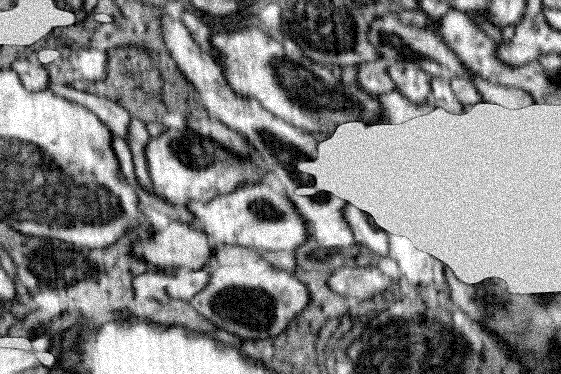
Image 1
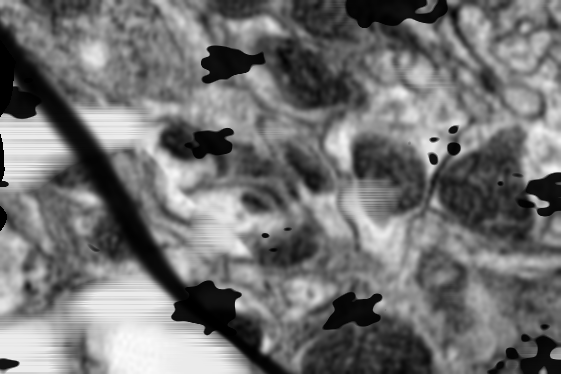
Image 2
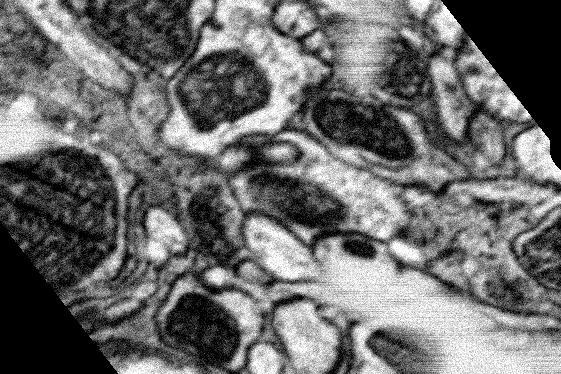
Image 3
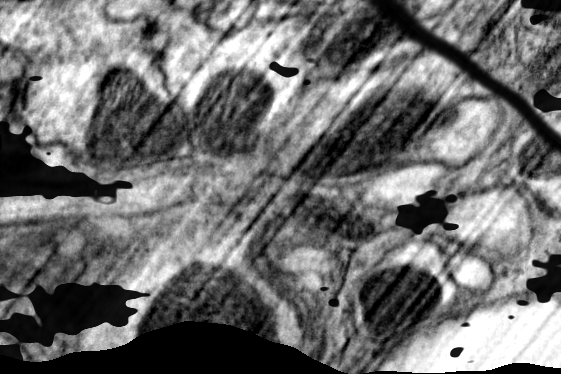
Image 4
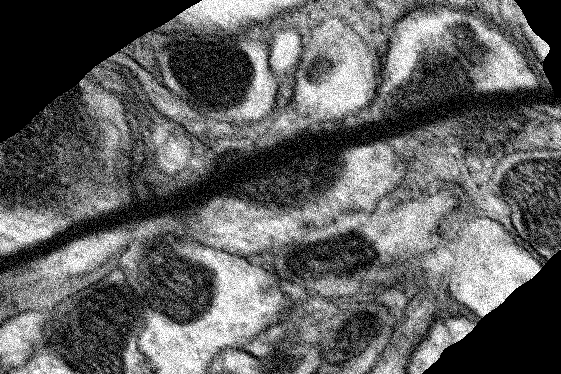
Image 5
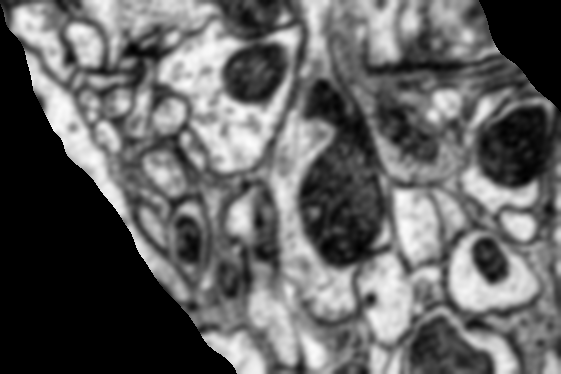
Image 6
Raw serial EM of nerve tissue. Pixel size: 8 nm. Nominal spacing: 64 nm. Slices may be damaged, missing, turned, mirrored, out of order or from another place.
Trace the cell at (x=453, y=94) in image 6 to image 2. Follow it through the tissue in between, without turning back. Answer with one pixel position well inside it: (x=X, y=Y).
(x=300, y=289)

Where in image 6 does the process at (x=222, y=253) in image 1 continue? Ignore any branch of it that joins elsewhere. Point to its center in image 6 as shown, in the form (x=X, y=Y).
(x=454, y=217)

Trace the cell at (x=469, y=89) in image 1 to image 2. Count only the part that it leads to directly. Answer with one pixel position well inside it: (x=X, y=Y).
(x=465, y=76)

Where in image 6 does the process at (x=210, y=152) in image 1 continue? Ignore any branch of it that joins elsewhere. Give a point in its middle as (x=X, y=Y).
(x=387, y=294)

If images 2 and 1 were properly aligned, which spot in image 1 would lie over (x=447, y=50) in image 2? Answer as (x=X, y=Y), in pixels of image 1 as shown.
(x=434, y=57)

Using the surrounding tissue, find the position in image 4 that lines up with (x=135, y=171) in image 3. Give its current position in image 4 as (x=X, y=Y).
(x=233, y=242)

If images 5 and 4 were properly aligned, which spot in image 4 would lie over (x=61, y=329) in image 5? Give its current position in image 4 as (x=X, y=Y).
(x=111, y=147)

